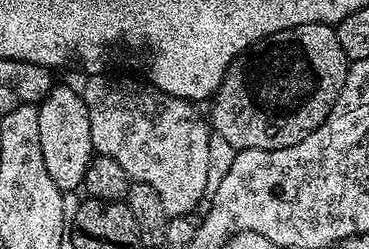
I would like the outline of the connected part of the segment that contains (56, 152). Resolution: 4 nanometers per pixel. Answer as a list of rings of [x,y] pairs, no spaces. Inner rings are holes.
[[[57,84],[48,92],[48,96],[38,105],[38,131],[42,143],[42,159],[46,163],[46,171],[50,171],[50,179],[61,191],[76,191],[84,184],[86,167],[92,161],[94,150],[90,135],[90,111],[86,111],[86,103],[79,92],[76,93],[68,85]]]

